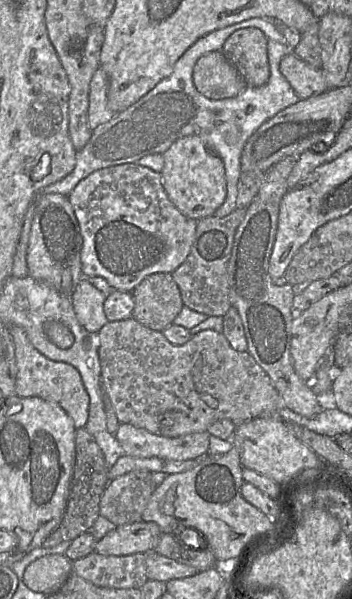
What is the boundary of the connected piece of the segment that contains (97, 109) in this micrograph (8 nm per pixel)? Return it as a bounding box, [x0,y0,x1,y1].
[88,66,116,130]

